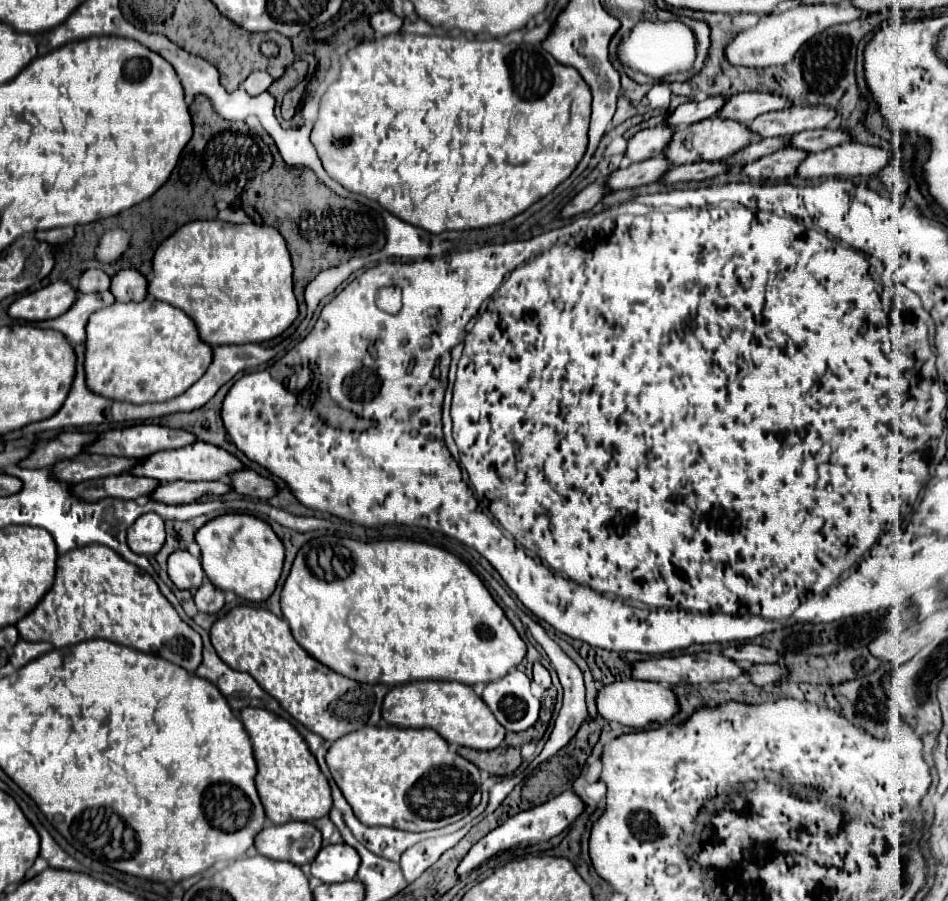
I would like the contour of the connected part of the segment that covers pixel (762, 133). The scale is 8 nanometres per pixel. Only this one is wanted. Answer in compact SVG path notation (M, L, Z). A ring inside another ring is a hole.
M786 107L786 111L772 111L758 115L748 127L758 139L792 137L800 131L828 127L836 119L830 107Z

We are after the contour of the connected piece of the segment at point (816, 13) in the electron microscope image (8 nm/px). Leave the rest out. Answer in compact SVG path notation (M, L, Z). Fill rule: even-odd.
M796 5L780 15L766 15L760 19L758 25L740 31L732 43L726 45L724 49L724 57L730 65L736 67L752 67L752 69L766 69L766 67L774 67L774 65L784 65L790 59L794 59L796 51L800 49L802 43L806 43L806 39L814 37L818 31L824 31L830 25L836 23L848 23L860 19L860 11L852 5L844 5L844 7L832 7L832 5Z

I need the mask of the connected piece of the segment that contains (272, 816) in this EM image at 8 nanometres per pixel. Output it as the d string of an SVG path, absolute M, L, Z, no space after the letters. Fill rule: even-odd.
M242 709L242 723L252 739L254 757L258 763L256 789L262 799L266 817L274 825L282 825L286 821L312 821L326 817L332 809L330 785L302 735L286 719L274 715L268 709Z

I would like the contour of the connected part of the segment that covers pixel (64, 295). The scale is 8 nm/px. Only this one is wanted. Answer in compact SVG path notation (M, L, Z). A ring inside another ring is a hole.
M56 281L10 303L6 315L12 319L26 319L26 321L54 319L66 313L74 303L74 299L76 289L64 281Z

